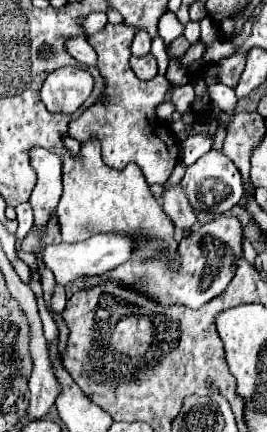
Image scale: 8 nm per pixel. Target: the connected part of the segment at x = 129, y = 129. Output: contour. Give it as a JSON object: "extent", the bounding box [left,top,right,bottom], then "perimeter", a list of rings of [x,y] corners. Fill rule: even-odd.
{"extent":[70,23,180,185],"perimeter":[[[108,23],[104,31],[88,37],[88,43],[98,53],[98,69],[104,77],[104,95],[92,107],[88,107],[82,117],[70,123],[70,137],[78,141],[98,139],[102,145],[102,161],[112,169],[124,169],[128,163],[136,163],[148,185],[166,183],[174,165],[180,159],[178,139],[172,137],[170,125],[154,117],[154,109],[162,103],[164,93],[170,89],[166,77],[156,77],[152,81],[140,81],[130,69],[130,45],[136,29],[130,25]]]}

